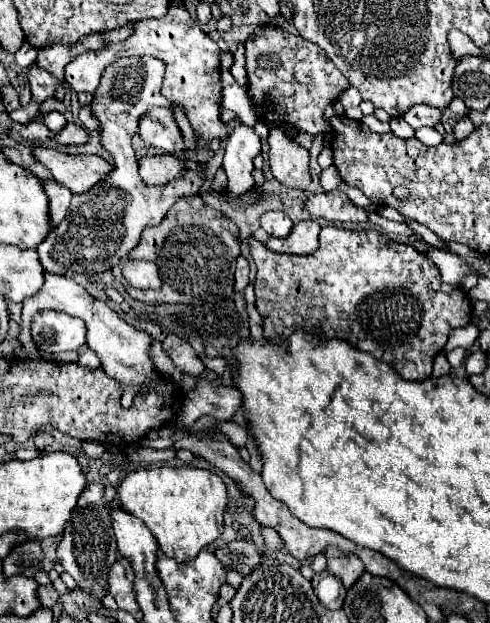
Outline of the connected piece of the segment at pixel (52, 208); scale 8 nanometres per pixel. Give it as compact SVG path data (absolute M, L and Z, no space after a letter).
M41 179L41 185L49 199L49 227L55 229L65 219L71 201L71 191L65 185L59 185L57 181Z

